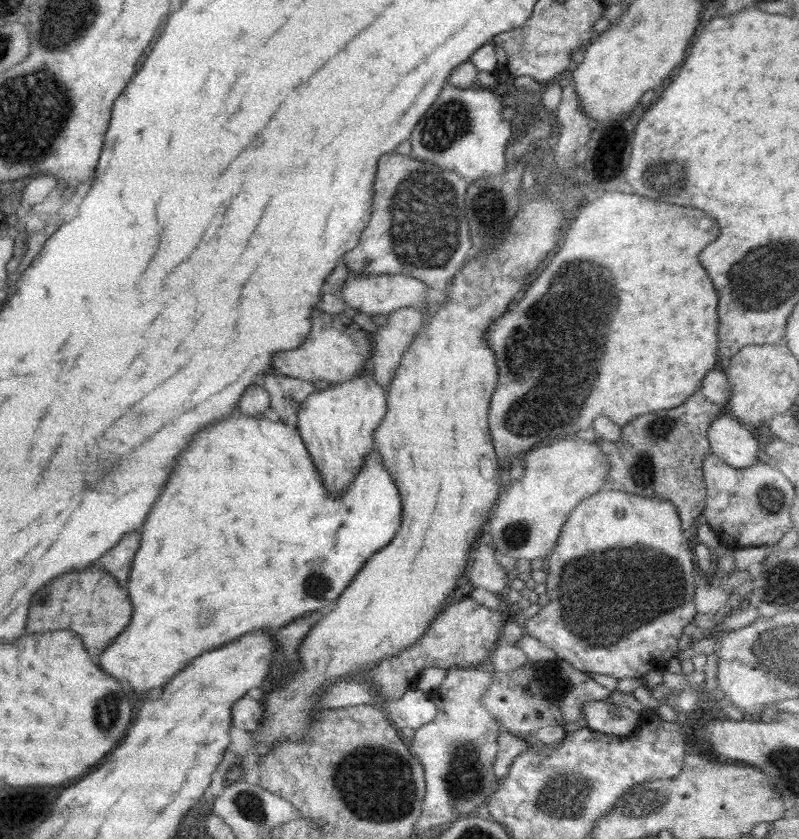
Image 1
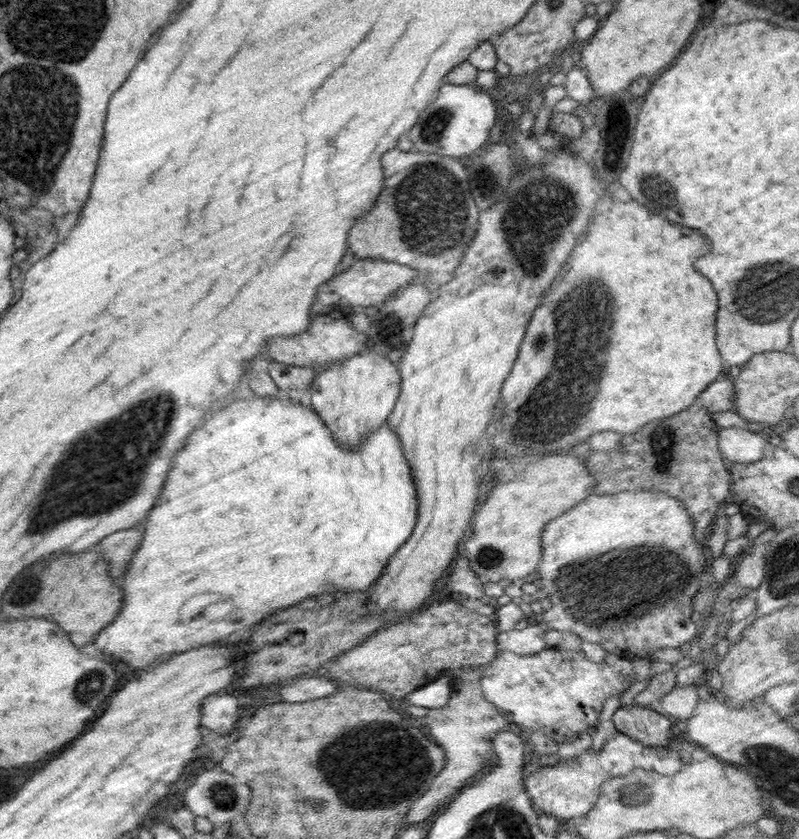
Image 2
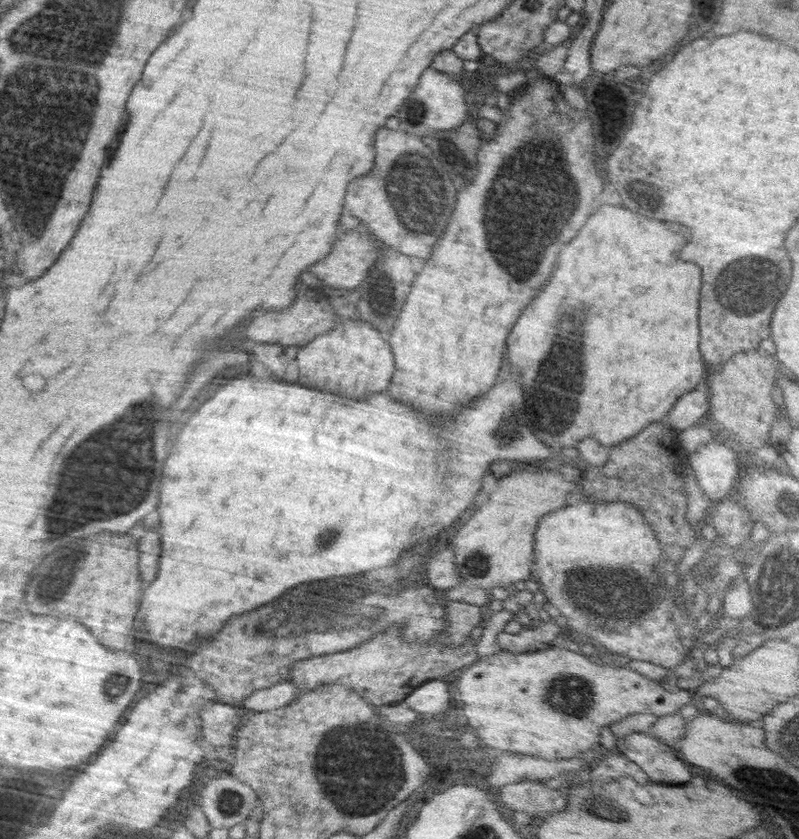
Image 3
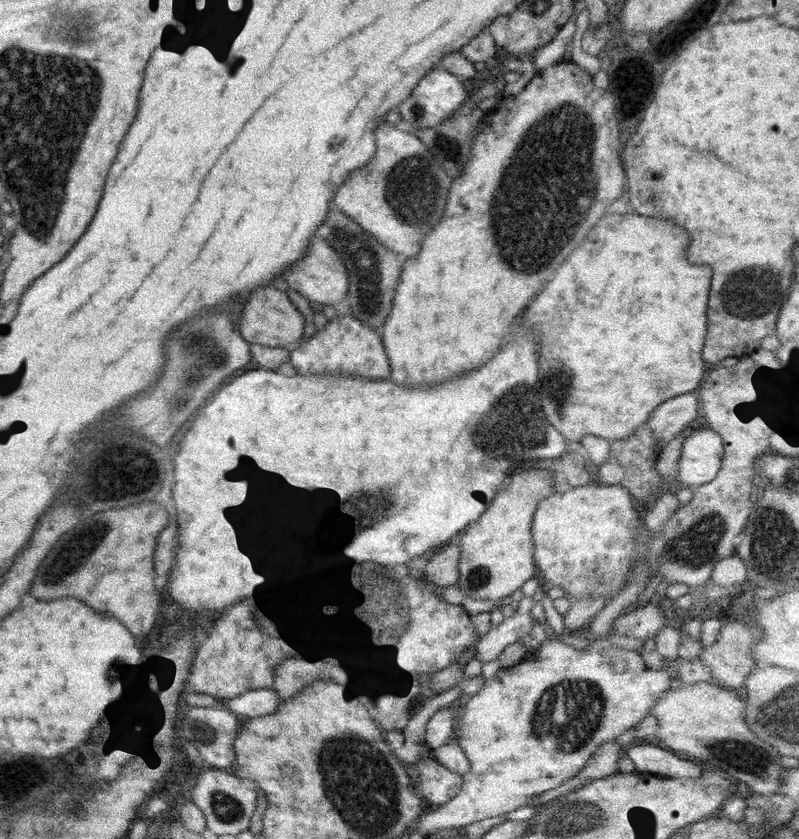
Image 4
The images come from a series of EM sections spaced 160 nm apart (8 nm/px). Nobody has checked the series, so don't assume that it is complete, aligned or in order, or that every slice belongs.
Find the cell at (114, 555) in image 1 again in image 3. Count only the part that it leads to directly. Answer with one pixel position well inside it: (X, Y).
(149, 546)

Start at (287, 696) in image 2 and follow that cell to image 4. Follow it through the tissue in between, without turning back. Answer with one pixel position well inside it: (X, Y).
(253, 704)

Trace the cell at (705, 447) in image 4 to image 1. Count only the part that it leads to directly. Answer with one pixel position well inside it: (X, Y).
(731, 442)

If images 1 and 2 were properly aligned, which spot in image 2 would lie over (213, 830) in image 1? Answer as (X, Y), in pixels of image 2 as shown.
(190, 822)

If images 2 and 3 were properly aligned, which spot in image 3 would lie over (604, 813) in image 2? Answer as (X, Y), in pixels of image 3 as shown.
(593, 827)

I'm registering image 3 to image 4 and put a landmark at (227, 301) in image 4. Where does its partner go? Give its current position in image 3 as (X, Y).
(231, 292)

